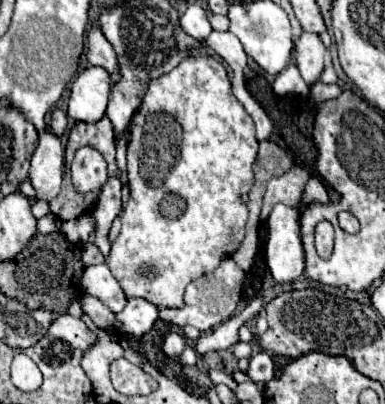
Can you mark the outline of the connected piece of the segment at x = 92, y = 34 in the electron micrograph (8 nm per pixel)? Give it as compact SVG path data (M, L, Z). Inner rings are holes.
M90 27L86 33L86 39L88 39L88 51L86 51L88 63L100 65L112 77L116 77L116 53L114 53L112 45L106 41L106 37L102 35L100 27Z

